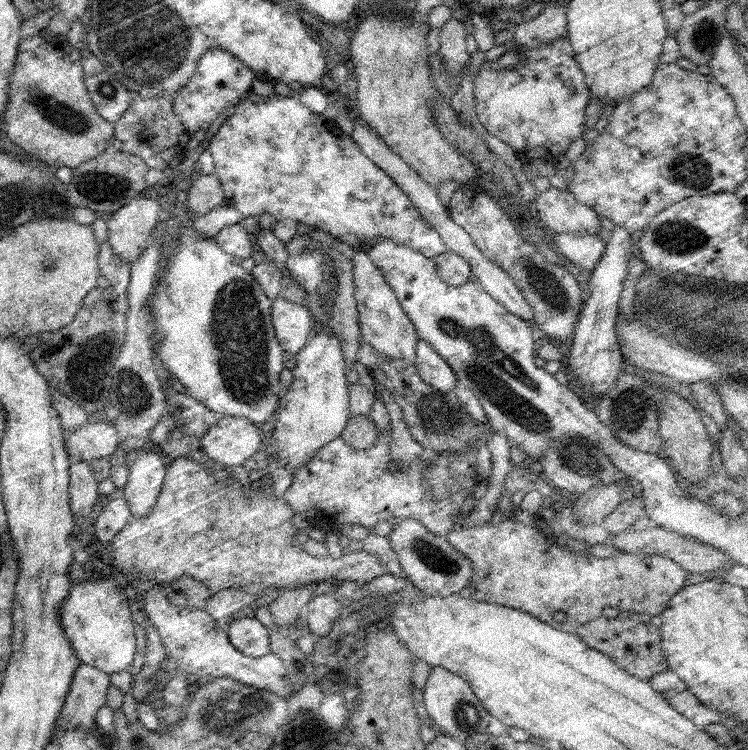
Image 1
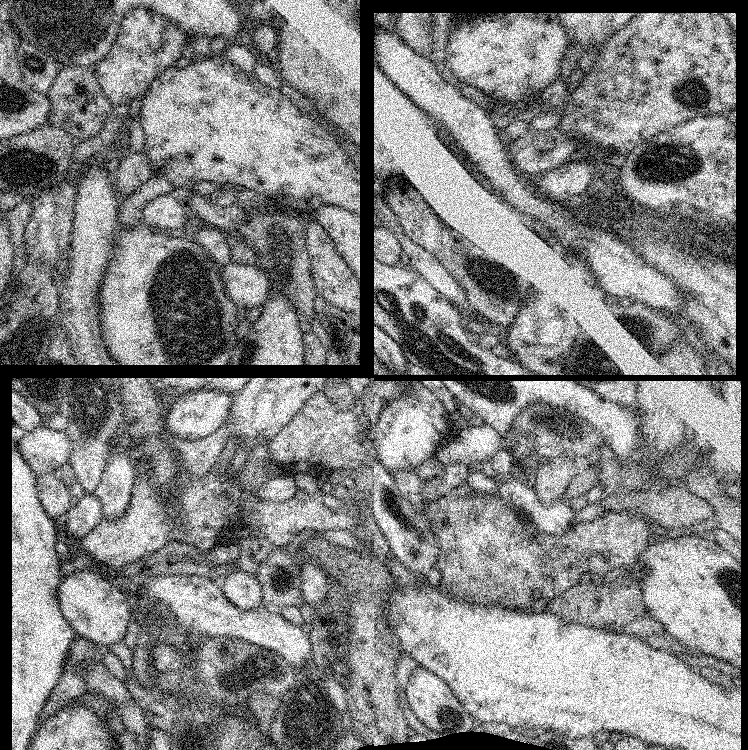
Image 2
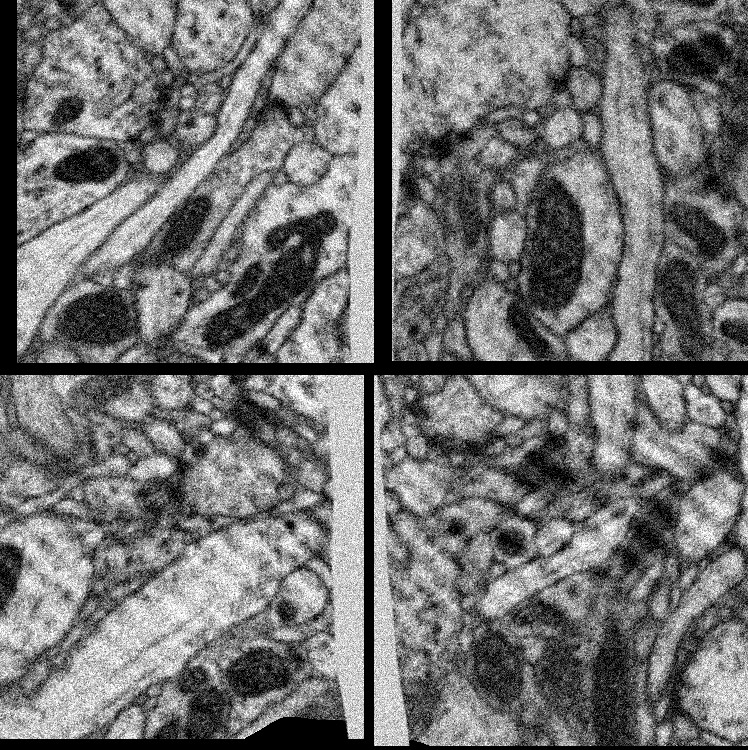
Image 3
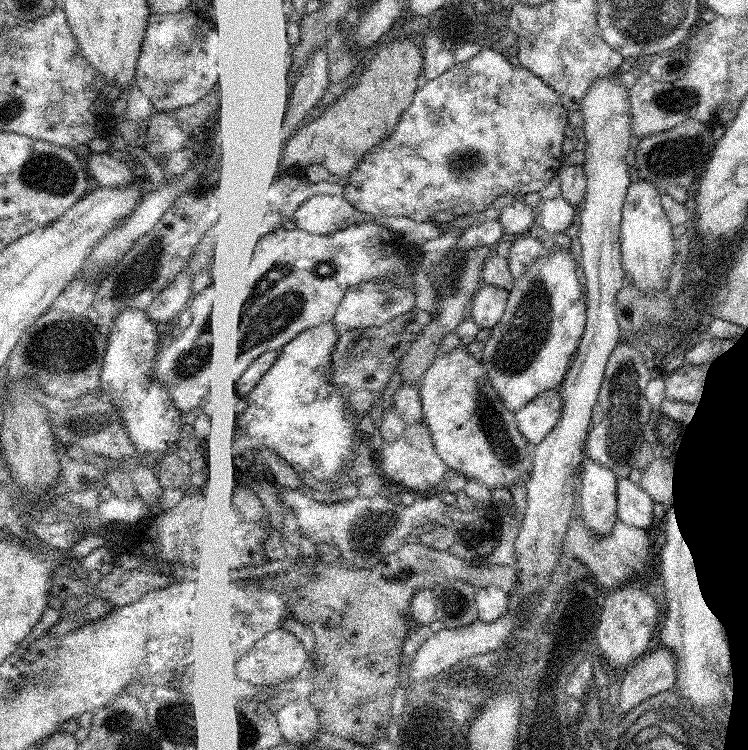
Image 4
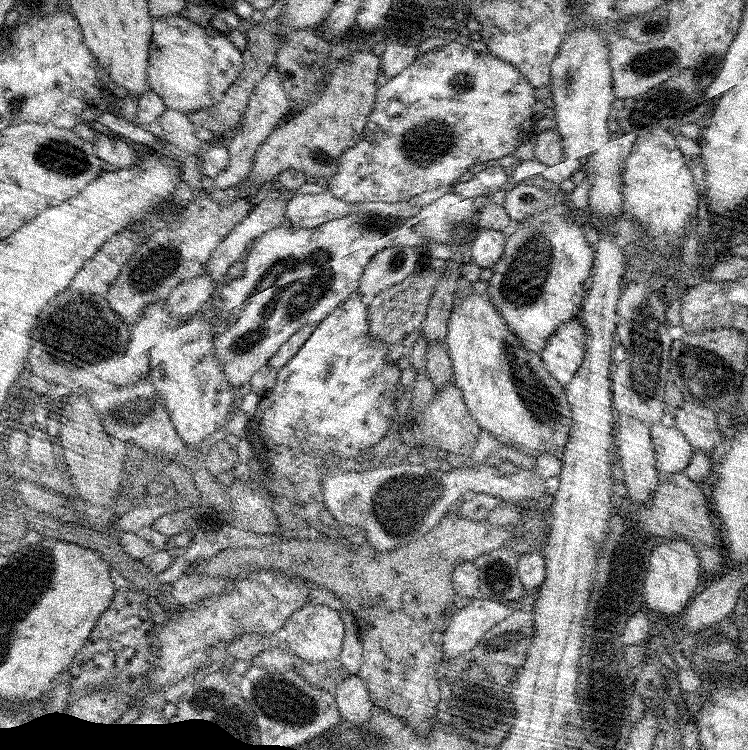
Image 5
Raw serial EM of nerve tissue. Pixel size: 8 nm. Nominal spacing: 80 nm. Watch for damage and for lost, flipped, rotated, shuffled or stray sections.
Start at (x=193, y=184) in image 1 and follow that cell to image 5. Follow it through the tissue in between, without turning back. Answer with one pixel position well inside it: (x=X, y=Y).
(x=550, y=150)

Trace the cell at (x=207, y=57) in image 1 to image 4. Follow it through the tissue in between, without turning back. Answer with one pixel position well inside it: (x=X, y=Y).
(x=560, y=43)

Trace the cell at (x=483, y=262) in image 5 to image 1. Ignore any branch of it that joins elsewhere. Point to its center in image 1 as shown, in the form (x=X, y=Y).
(x=291, y=327)

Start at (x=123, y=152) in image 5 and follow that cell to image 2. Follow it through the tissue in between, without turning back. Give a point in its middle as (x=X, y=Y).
(x=566, y=180)

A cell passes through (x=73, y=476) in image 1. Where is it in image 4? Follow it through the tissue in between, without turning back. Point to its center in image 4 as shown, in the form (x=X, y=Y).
(x=660, y=483)

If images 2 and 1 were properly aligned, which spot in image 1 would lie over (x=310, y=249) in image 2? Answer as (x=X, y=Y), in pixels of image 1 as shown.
(x=358, y=294)

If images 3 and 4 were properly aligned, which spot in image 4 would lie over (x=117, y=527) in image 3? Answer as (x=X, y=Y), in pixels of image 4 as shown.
(x=79, y=555)

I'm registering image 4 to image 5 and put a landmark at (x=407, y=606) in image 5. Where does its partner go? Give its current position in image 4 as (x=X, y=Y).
(x=366, y=634)

